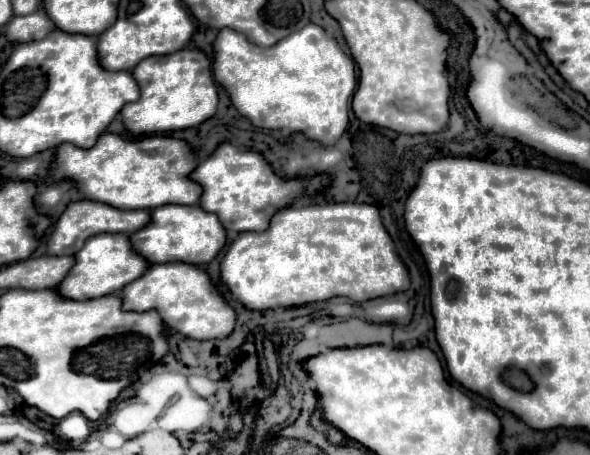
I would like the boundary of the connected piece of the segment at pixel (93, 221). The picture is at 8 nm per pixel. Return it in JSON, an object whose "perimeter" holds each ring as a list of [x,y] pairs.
{"perimeter":[[[77,200],[67,204],[63,214],[57,218],[53,232],[47,240],[47,254],[53,256],[73,256],[83,248],[83,242],[89,236],[103,234],[103,232],[125,232],[131,234],[131,230],[139,230],[143,222],[147,222],[147,210],[115,210],[113,206],[101,204],[101,202],[91,202],[91,200]]]}

